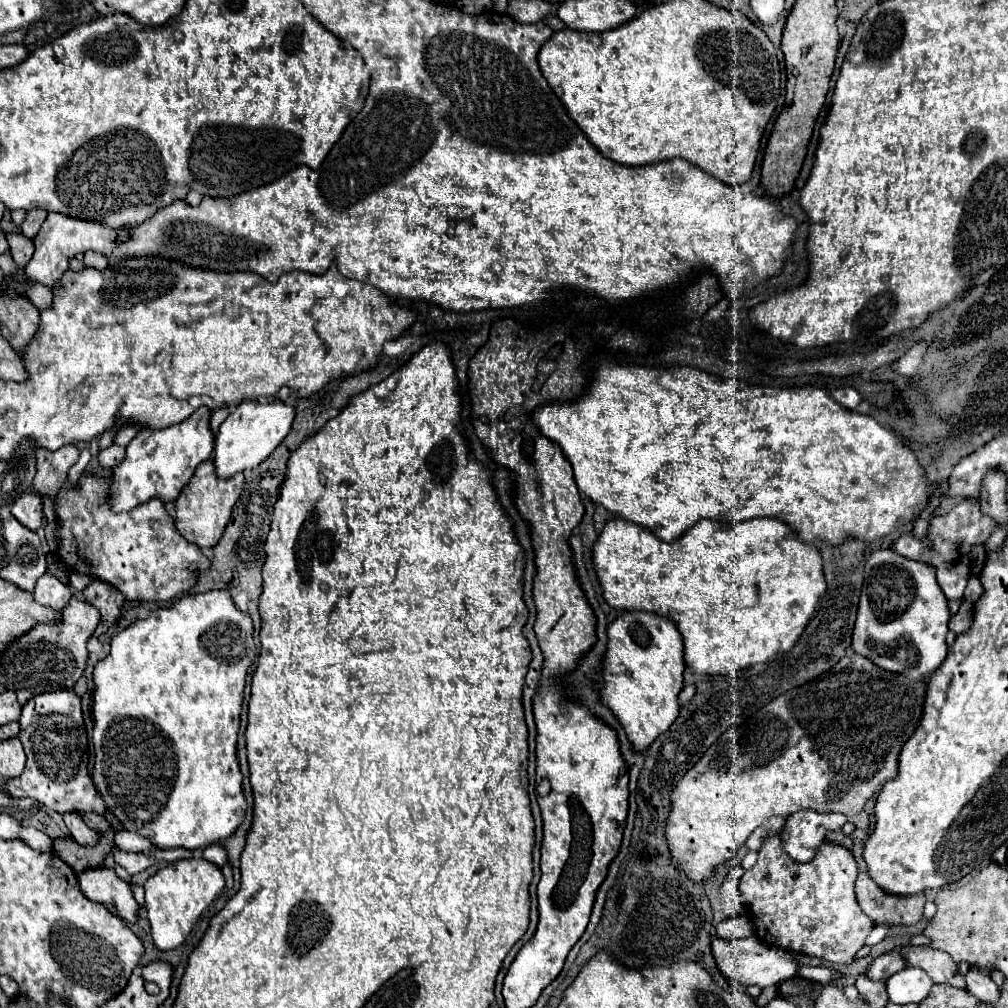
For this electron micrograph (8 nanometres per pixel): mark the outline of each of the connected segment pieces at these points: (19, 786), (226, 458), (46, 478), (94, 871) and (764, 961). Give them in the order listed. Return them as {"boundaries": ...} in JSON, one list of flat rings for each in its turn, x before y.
{"boundaries":[[[62,690,62,692,44,692,42,696,30,698,22,706,22,716,20,716,20,742,24,746,24,752,28,756,26,768,18,778,12,778,6,782,6,790,14,798,34,798,42,806,52,808,60,814,64,812,94,812,94,814,104,814,106,806,102,798,98,796,90,774,88,774,88,740,86,740,86,728,82,720,82,710,80,710,80,698,76,696,74,690]],[[280,400,272,402,242,402,236,406,226,420,222,422,216,442,214,442,214,468,220,478,232,478,238,472,244,472,248,468,256,468,262,460,266,460,274,448,288,436,290,426,294,420,294,408,286,406]],[[62,446,56,452,38,450,36,452,36,476,32,482,32,490,40,496,48,496,56,500,58,492,68,476,70,466,78,460,80,452,76,446]],[[104,864,88,868,78,874,78,882,86,898,102,904,112,904,124,920,136,922,140,906,132,896,130,884,120,880,112,868]],[[756,936,744,938,744,940,722,940,722,938,714,938,712,940,712,956,716,960,716,968,728,978,728,982,732,986,750,986,756,984,760,988,766,986,776,986,778,982,784,982,792,976,796,976,798,970,798,962,794,958,794,954,766,944,762,940,758,940]]]}

